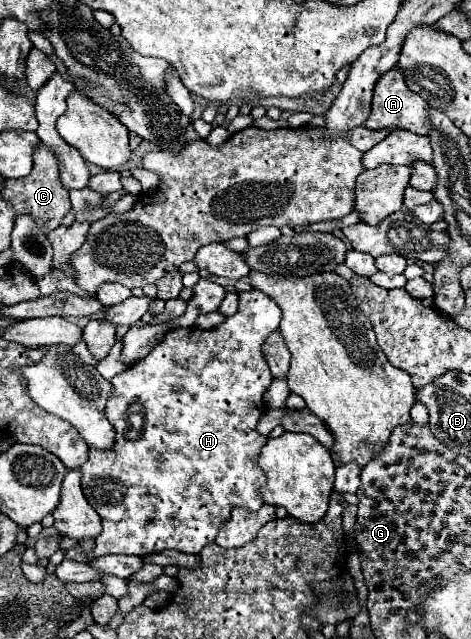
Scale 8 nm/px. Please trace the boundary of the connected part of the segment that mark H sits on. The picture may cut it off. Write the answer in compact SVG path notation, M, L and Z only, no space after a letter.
M259 290L239 292L239 308L233 316L225 318L223 324L219 324L217 328L211 328L211 330L201 330L201 328L169 330L165 334L165 338L143 360L135 362L131 368L127 368L125 372L117 374L111 380L113 392L109 394L109 400L105 406L105 416L109 418L109 422L115 428L113 448L105 450L105 452L97 450L97 448L89 448L89 460L81 466L83 494L89 500L89 504L95 508L95 512L101 516L101 524L103 524L103 532L95 538L95 550L89 556L89 560L95 560L97 556L105 556L105 554L145 556L145 554L161 552L167 548L179 550L185 554L199 554L203 550L203 546L211 544L217 538L219 528L223 526L223 522L227 522L227 518L235 506L243 506L249 510L259 510L263 506L263 500L259 496L259 488L261 488L259 480L263 478L263 472L255 464L255 458L259 456L267 438L263 438L257 432L257 422L259 422L261 414L265 412L263 394L269 388L269 384L273 382L273 376L269 372L269 364L263 358L261 346L267 340L267 336L279 328L279 322L281 322L281 310L271 298L267 298L267 294L263 294Z

